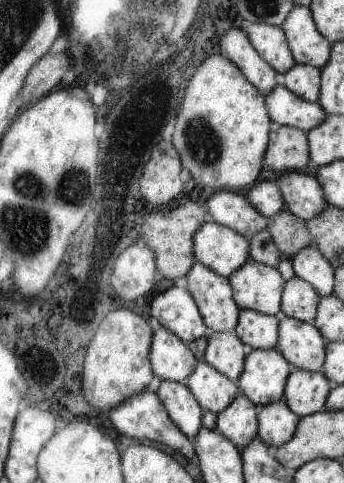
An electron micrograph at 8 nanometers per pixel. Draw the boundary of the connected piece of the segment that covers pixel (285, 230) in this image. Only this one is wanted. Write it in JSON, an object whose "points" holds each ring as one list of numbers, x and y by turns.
{"points":[[285,209,267,218,266,229,280,254,291,258,300,248,310,244,305,223]]}

